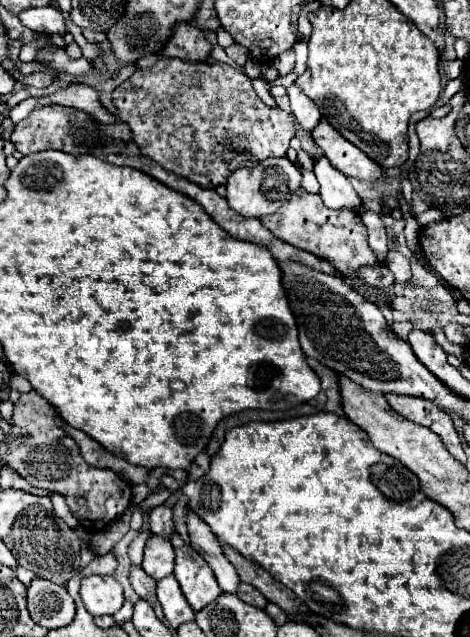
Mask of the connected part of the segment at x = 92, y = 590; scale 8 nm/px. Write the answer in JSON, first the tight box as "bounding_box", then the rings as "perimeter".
{"bounding_box":[81,576,125,616],"perimeter":[[[87,576],[81,580],[81,598],[89,614],[113,616],[125,602],[123,588],[113,576]]]}

